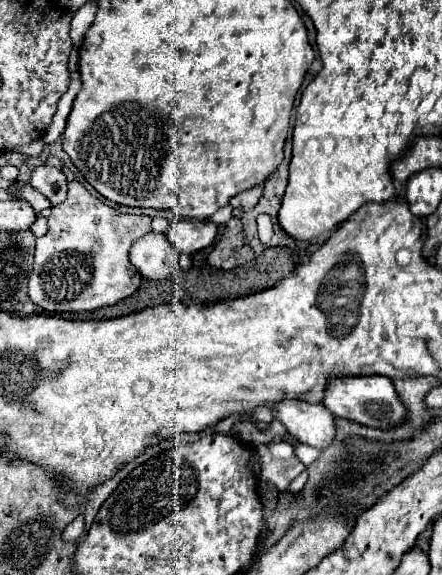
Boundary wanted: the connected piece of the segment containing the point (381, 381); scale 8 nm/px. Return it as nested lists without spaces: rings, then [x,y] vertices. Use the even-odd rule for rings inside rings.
[[[333,375],[325,387],[323,405],[329,411],[333,411],[335,417],[343,417],[379,429],[389,429],[393,425],[399,425],[407,415],[405,407],[401,405],[395,393],[391,379],[381,375],[343,375],[343,377]]]

